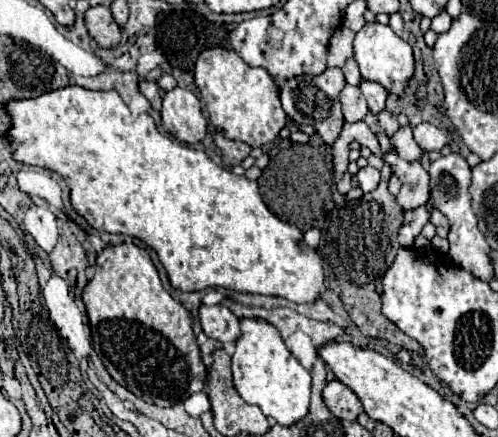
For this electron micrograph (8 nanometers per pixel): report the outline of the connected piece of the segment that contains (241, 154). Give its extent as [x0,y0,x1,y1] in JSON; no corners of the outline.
[214,132,250,166]

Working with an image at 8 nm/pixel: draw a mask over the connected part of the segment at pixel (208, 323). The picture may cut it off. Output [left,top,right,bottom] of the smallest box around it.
[198,304,240,342]

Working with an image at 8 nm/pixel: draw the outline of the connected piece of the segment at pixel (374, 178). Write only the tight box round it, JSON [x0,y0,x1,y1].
[356,166,380,192]

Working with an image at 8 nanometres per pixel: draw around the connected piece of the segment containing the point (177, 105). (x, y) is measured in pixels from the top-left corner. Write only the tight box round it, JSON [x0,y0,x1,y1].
[160,88,208,144]

